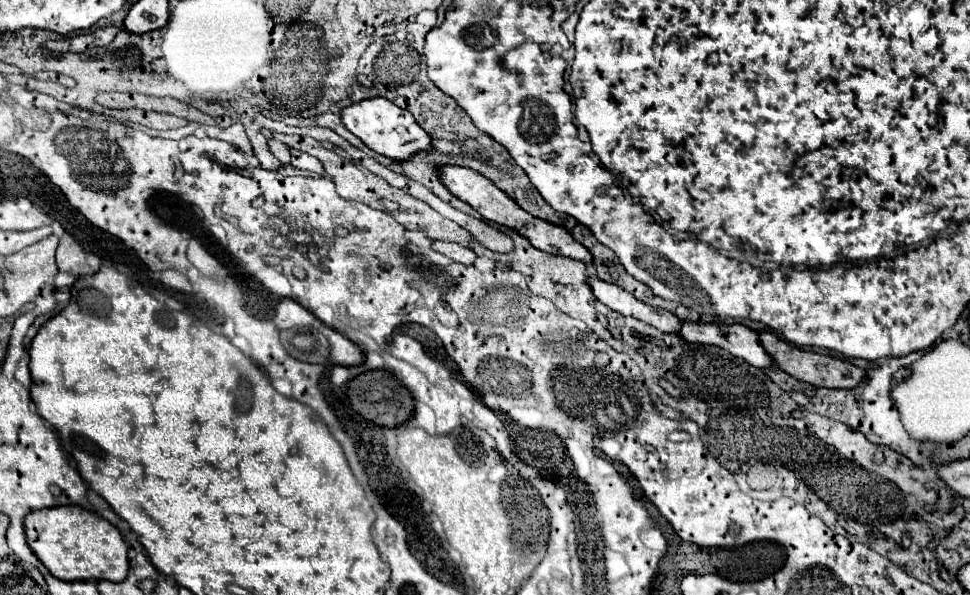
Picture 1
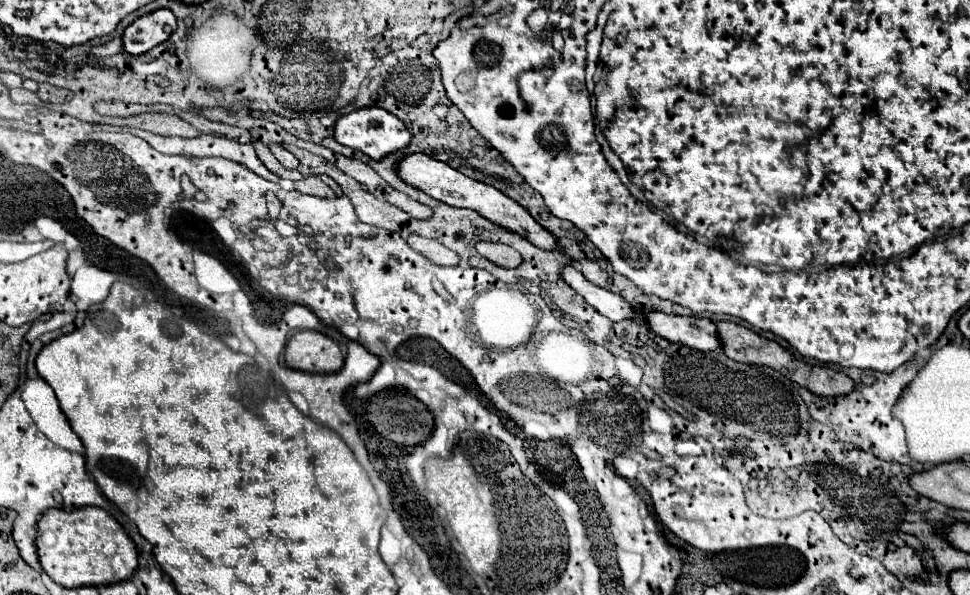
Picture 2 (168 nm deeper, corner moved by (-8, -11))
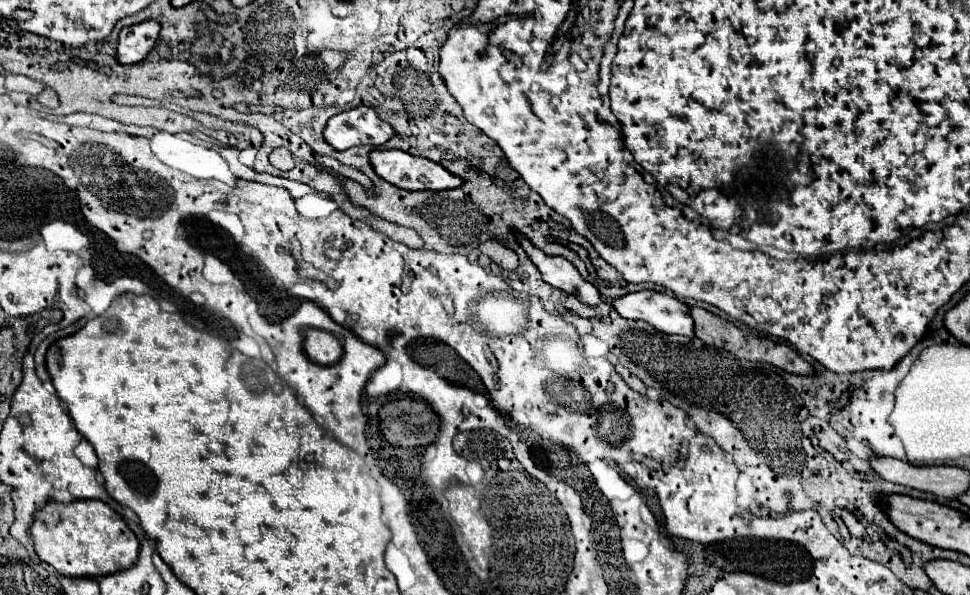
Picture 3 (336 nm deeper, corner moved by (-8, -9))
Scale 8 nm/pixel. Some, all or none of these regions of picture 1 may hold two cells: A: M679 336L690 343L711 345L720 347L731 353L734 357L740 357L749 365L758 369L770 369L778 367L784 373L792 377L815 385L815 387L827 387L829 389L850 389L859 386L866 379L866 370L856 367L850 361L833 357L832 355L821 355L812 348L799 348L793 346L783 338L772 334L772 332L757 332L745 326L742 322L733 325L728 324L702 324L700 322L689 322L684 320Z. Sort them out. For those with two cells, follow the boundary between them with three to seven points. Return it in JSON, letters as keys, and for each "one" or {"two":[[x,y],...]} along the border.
{"A":{"two":[[759,332],[761,345],[777,366]]}}

